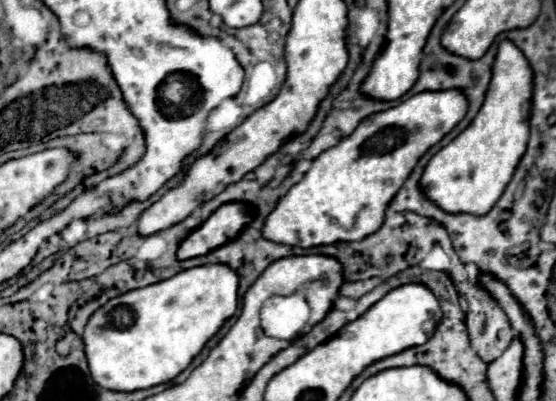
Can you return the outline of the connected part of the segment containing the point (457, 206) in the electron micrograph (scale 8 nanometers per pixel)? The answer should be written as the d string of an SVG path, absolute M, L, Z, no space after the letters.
M502 40L492 70L492 82L478 116L462 134L432 156L420 180L422 192L444 212L486 214L506 190L526 152L530 138L530 104L532 66L528 66L528 58L520 54L514 42Z

